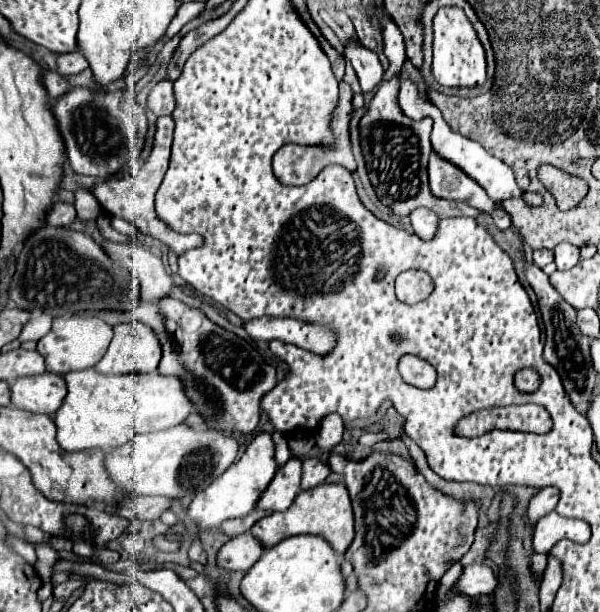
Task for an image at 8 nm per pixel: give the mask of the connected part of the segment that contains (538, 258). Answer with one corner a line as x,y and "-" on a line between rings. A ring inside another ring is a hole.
539,249
539,251
533,251
533,263
537,265
537,267
545,267
545,265
549,265
553,261
553,251
549,251
549,249

